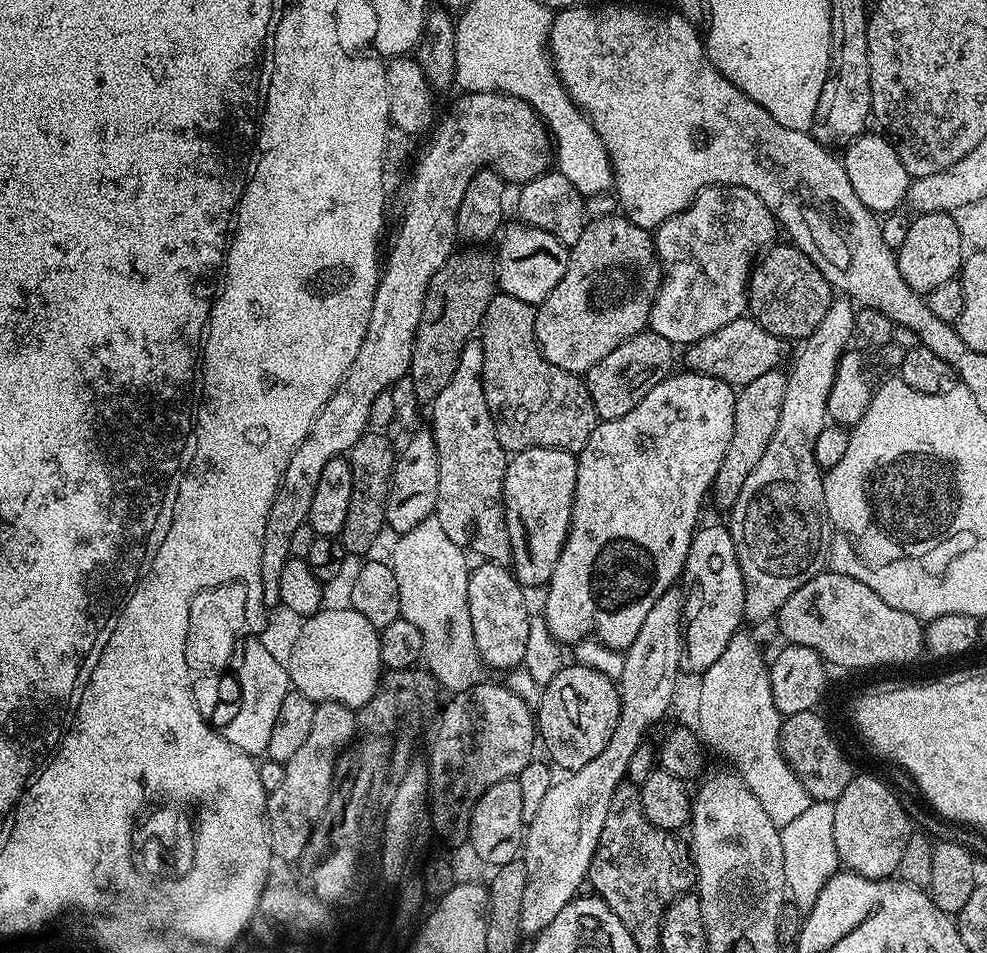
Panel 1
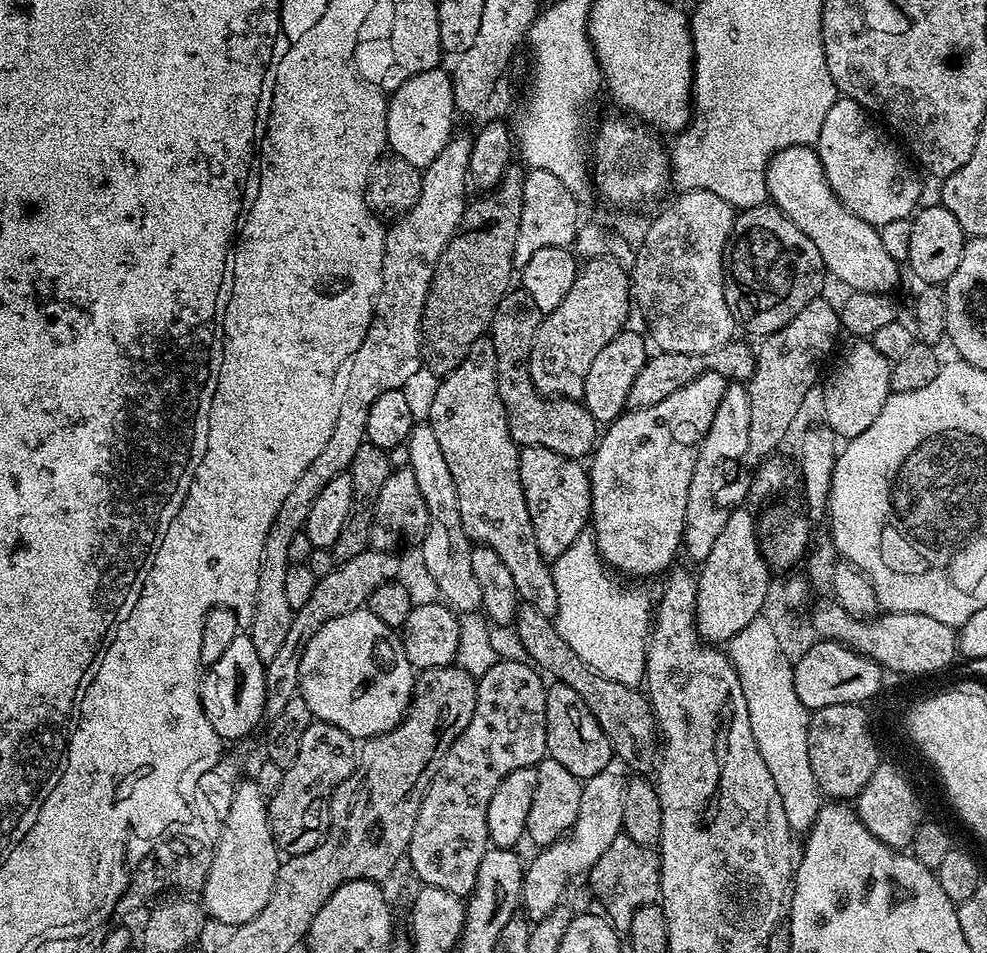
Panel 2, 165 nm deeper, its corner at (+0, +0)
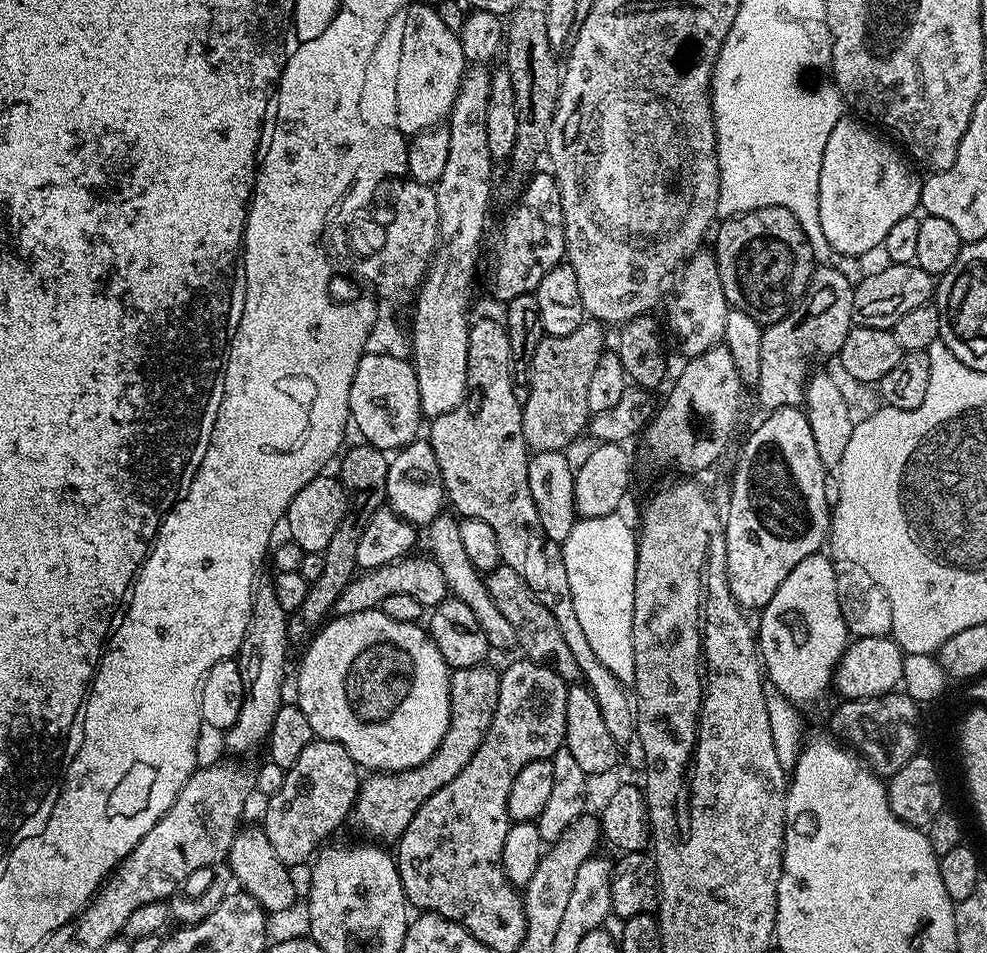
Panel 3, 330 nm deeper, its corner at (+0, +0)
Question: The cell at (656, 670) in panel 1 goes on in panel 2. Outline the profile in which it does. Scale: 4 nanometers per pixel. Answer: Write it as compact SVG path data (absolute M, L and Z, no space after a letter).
M729 383L728 389L722 394L722 402L718 402L718 410L714 410L714 422L710 422L710 430L700 443L698 458L694 462L694 475L690 477L690 490L686 494L686 518L684 519L684 538L682 541L683 555L688 555L696 566L703 564L706 554L710 554L718 534L722 534L726 521L734 510L741 507L749 499L749 477L744 477L746 441L750 434L750 398L748 389L743 383Z

